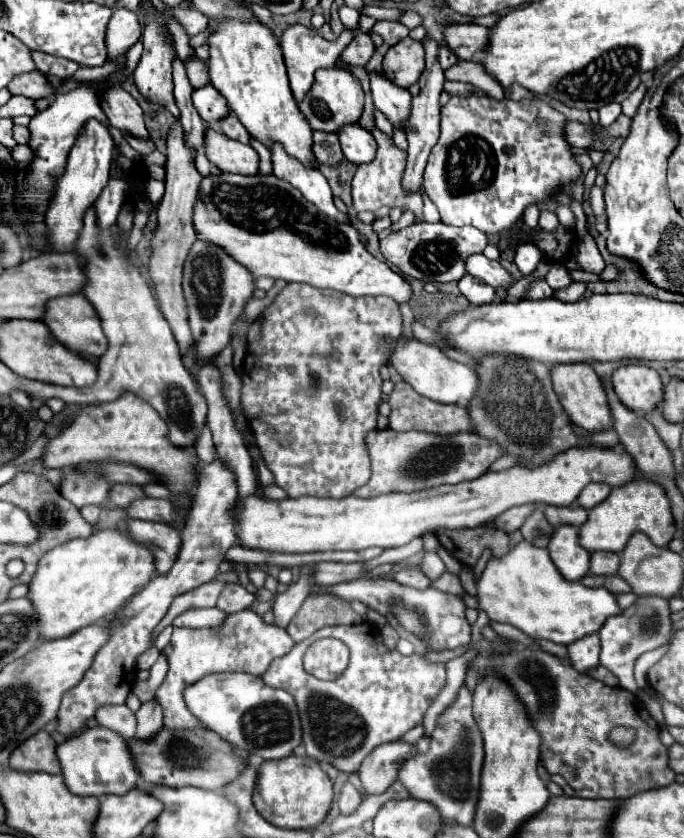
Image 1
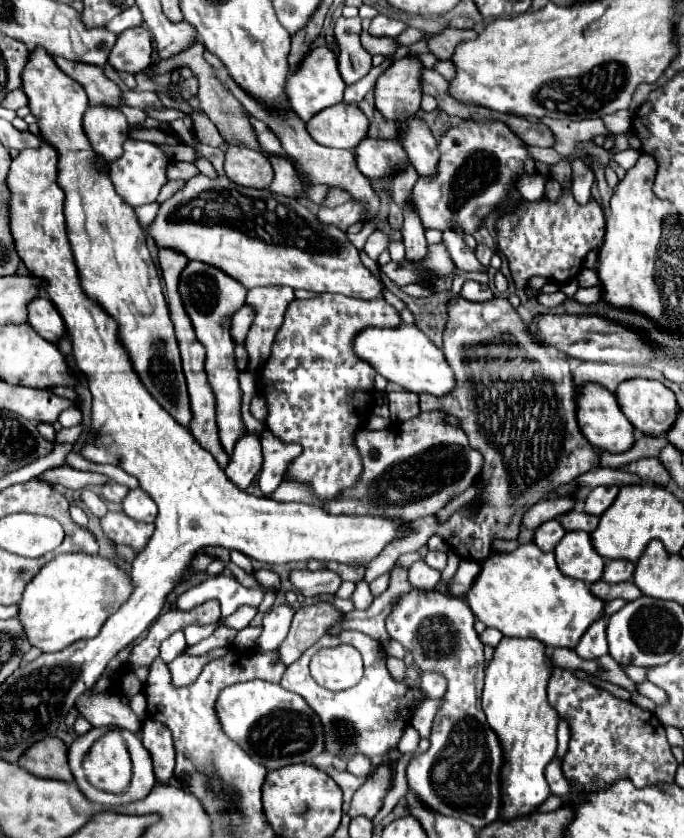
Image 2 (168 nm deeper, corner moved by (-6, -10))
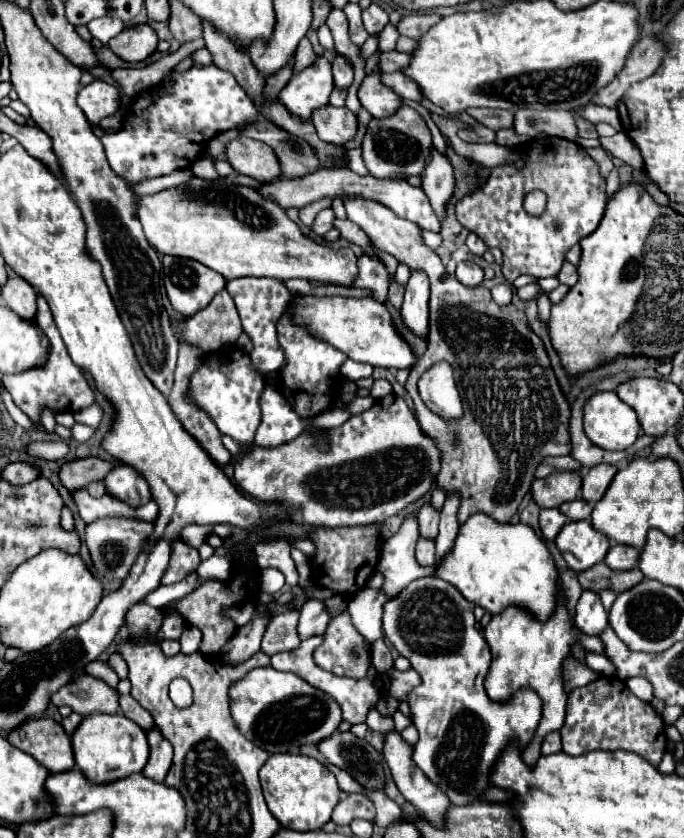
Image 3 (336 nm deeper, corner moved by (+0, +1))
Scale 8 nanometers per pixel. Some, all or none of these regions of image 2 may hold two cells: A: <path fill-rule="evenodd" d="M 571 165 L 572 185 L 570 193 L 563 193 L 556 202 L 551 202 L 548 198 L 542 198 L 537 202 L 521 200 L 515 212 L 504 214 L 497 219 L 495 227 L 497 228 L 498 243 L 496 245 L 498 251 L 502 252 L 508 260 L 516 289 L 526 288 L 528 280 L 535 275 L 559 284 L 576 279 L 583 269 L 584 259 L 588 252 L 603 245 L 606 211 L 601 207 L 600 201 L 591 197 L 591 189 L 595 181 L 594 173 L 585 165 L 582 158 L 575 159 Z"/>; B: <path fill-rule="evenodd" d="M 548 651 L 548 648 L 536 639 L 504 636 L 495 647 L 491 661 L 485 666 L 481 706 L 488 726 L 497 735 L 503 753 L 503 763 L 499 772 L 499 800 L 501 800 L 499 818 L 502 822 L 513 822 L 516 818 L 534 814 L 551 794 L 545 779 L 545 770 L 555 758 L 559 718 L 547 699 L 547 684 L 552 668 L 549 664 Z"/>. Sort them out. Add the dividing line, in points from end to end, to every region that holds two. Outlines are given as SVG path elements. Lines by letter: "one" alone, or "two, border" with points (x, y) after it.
A: two, border (570, 192), (573, 198), (582, 205), (591, 197)
B: one

